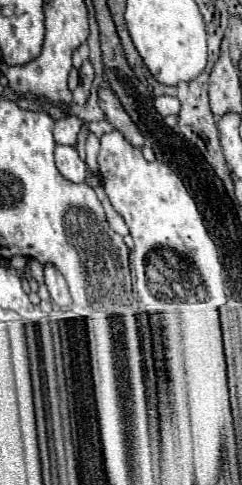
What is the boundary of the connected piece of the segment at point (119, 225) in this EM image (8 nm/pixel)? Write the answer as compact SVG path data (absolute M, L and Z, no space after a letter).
M102 185L96 187L96 195L98 195L98 199L100 199L100 203L102 203L104 211L106 211L106 219L108 219L108 223L110 223L110 227L112 227L116 233L120 233L122 237L126 237L126 235L128 235L128 227L126 227L124 219L112 209L112 205L110 205L110 201L108 201L108 197L106 197L104 189L102 189Z

